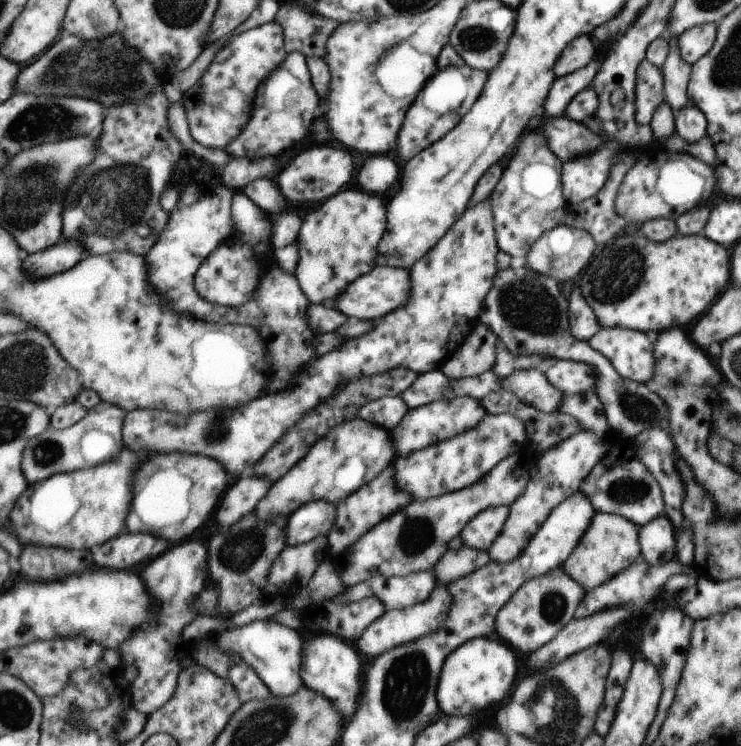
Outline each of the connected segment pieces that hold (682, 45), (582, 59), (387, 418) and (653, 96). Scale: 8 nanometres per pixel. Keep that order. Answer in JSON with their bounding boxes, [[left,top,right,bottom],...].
[[676,23,716,65],[553,35,597,78],[353,396,408,431],[633,59,664,125]]

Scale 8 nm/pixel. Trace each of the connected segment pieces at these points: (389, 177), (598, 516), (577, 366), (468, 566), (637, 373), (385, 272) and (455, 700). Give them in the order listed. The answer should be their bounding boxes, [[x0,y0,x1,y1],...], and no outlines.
[[357,156,399,197],[561,512,641,592],[544,360,596,396],[431,544,488,585],[587,327,655,385],[334,265,410,321],[436,637,517,716]]

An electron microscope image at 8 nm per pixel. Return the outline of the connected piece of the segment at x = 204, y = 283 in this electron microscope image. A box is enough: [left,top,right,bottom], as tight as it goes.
[193,190,272,307]

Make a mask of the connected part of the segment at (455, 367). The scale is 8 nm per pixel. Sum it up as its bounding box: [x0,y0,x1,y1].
[438,322,499,379]

